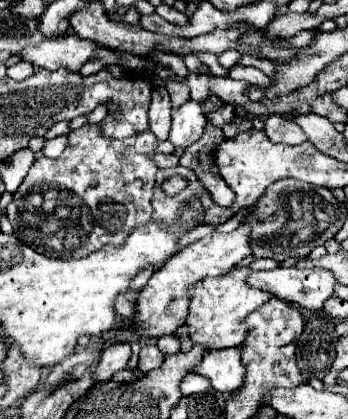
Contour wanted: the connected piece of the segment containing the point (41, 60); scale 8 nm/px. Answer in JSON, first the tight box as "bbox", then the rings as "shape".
{"bbox":[21,36,93,70],"shape":[[[65,36],[61,40],[45,40],[37,46],[29,46],[21,52],[21,56],[45,70],[79,70],[93,56],[93,44],[79,36]]]}

